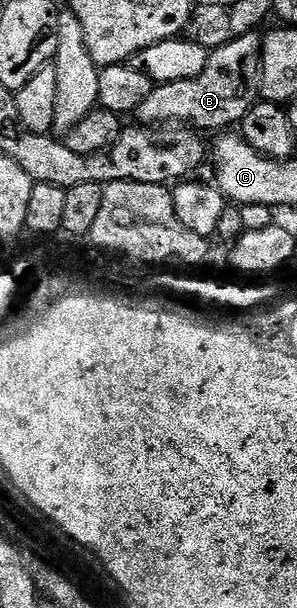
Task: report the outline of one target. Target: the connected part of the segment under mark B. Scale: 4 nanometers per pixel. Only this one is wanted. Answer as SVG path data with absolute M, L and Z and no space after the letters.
M259 33L230 40L230 44L209 53L202 76L194 76L194 80L174 80L170 84L153 85L150 96L146 96L146 100L142 100L134 111L135 121L145 126L183 124L200 132L224 132L243 122L246 112L250 112L260 98L261 41Z

